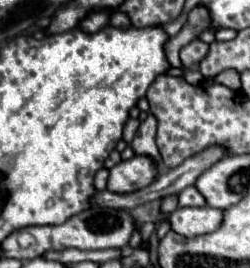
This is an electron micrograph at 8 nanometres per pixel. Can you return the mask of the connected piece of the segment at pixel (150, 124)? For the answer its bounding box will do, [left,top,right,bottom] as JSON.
[130,113,160,163]

